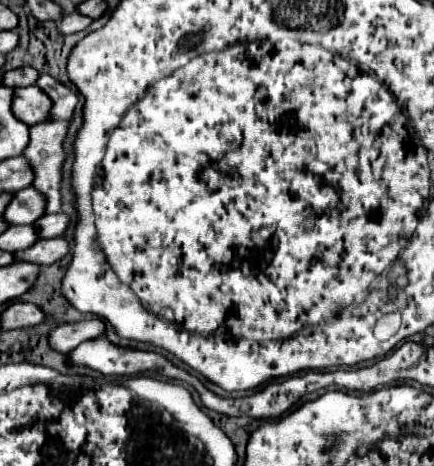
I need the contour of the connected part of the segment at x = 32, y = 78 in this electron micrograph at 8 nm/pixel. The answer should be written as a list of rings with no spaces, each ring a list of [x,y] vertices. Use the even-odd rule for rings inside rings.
[[[21,67],[21,69],[15,69],[15,71],[7,71],[3,75],[3,83],[11,89],[35,85],[37,79],[39,79],[39,71],[35,71],[33,67]]]

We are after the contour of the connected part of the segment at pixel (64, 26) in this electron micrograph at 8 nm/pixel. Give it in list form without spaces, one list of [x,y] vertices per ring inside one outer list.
[[[71,13],[71,15],[65,15],[65,17],[61,19],[61,23],[57,25],[57,29],[59,29],[61,33],[65,33],[65,35],[67,35],[67,33],[79,33],[79,31],[85,31],[91,23],[93,23],[93,19],[81,15],[81,13]]]

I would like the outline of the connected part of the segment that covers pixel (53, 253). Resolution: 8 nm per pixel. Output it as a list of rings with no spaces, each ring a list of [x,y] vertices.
[[[55,237],[55,239],[39,239],[33,247],[17,251],[15,257],[41,265],[51,265],[55,261],[61,261],[67,253],[69,253],[69,243],[63,237]]]

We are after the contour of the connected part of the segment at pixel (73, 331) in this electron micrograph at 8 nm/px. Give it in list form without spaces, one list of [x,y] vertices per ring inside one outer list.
[[[101,319],[65,323],[65,325],[59,325],[55,331],[51,331],[49,343],[57,351],[67,353],[67,351],[73,351],[75,347],[79,347],[79,343],[85,343],[87,339],[97,339],[103,333],[105,333],[105,323]]]

